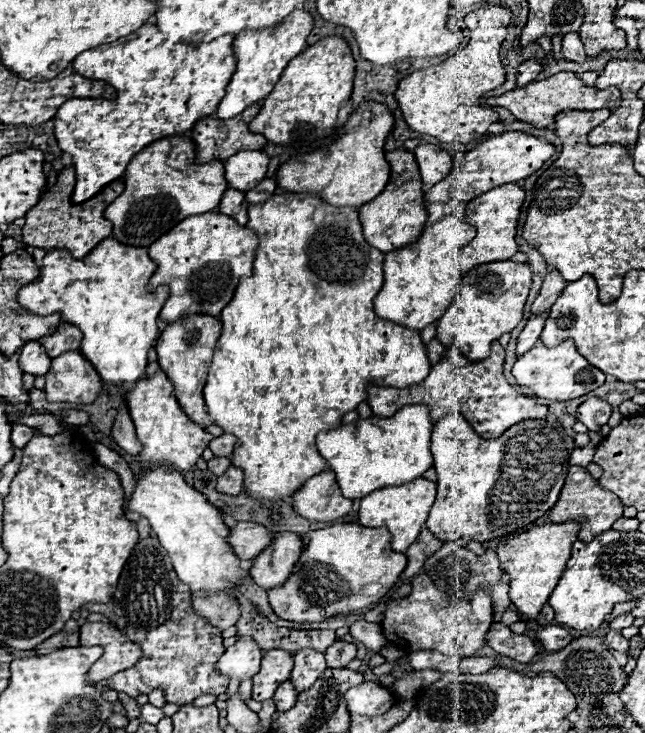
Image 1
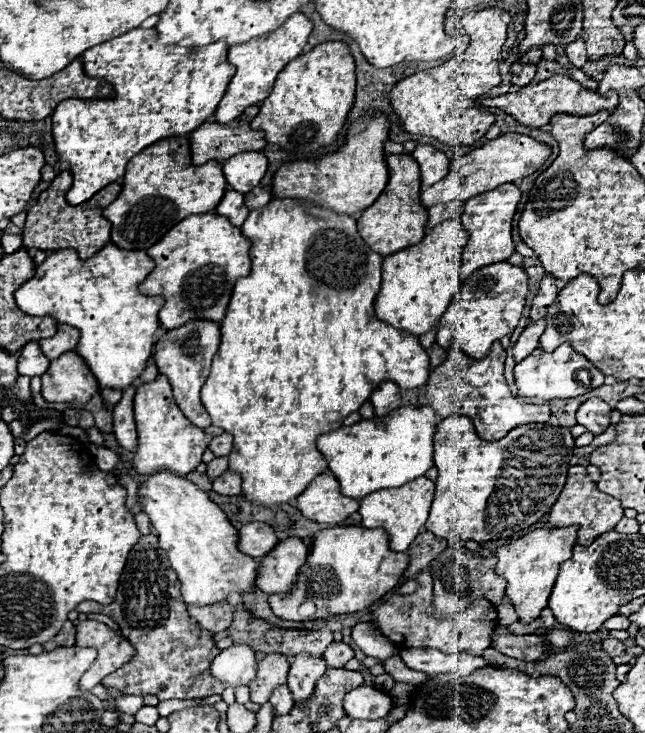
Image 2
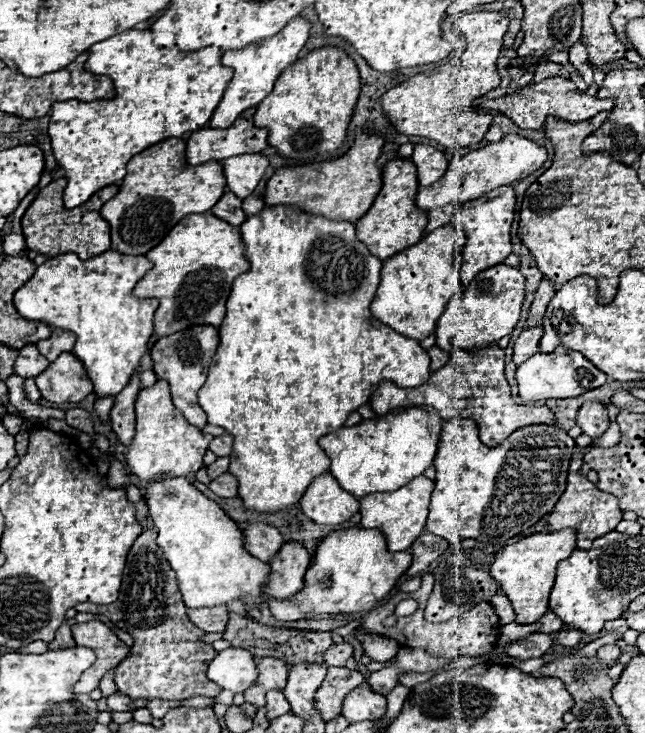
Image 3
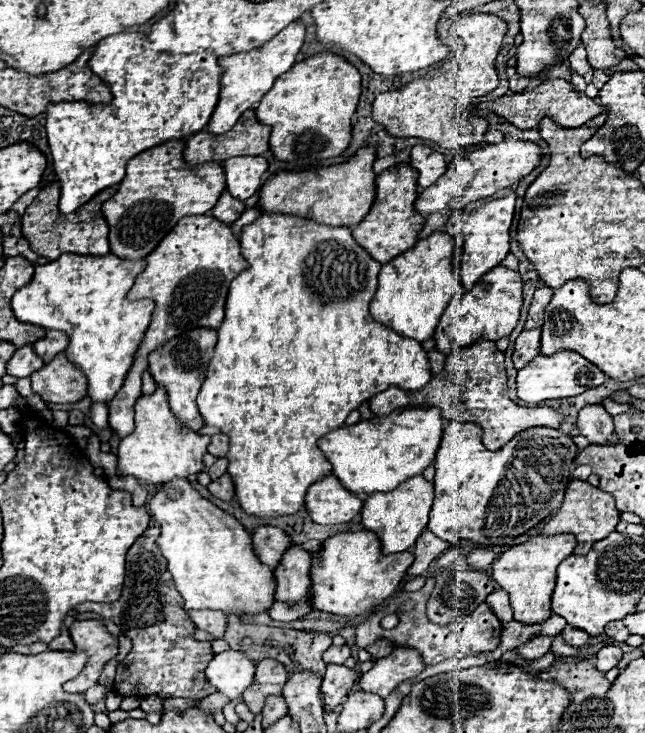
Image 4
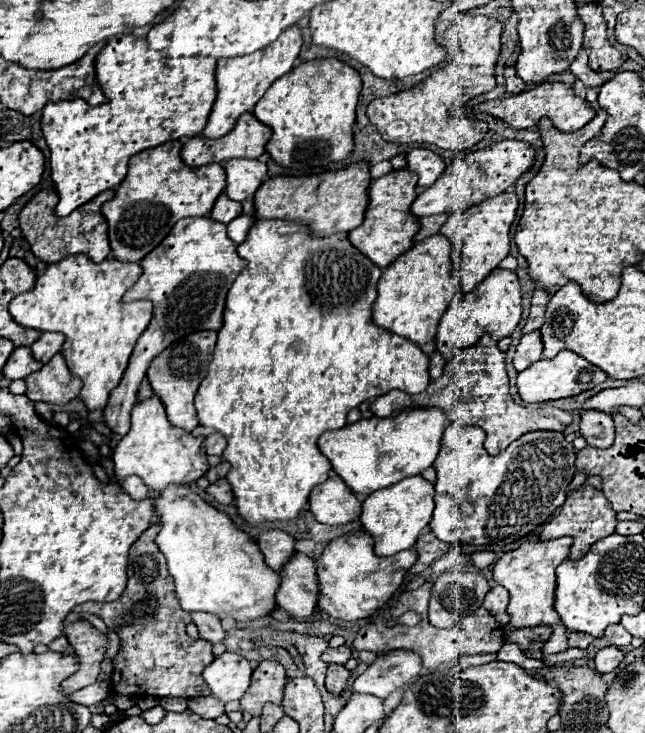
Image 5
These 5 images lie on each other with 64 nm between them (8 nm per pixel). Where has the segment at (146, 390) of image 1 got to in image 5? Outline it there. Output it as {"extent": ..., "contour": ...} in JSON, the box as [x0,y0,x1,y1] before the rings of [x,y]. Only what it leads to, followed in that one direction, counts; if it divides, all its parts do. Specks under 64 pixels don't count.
{"extent":[112,396,208,492],"contour":[[[158,396],[148,398],[146,402],[138,402],[132,408],[132,428],[130,432],[118,442],[112,458],[116,480],[124,480],[128,476],[140,476],[148,488],[160,492],[170,482],[188,484],[198,480],[208,472],[206,454],[202,450],[206,438],[192,436],[186,430],[180,430],[170,424],[166,416],[166,408]]]}

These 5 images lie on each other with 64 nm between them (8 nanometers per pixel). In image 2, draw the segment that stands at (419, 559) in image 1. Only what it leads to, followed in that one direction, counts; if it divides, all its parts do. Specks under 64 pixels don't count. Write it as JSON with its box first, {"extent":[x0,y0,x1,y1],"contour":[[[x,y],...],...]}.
{"extent":[404,532,446,578],"contour":[[[422,532],[418,534],[418,538],[412,542],[408,556],[410,556],[410,566],[406,568],[404,576],[406,578],[414,578],[416,574],[420,574],[430,560],[434,560],[442,550],[446,550],[446,540],[430,534],[430,532]]]}

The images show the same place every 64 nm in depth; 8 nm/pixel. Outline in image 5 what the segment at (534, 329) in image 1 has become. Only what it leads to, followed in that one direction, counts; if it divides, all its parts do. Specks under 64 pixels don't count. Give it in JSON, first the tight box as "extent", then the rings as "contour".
{"extent":[514,330,542,372],"contour":[[[540,330],[522,334],[518,346],[516,346],[516,354],[514,354],[514,368],[518,372],[526,370],[530,364],[534,364],[536,360],[542,358],[542,340],[540,340]]]}

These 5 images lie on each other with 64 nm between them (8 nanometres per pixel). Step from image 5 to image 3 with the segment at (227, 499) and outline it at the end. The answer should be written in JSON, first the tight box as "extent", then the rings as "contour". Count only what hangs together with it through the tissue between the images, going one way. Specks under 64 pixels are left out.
{"extent":[208,472,238,498],"contour":[[[226,472],[226,474],[222,474],[220,478],[212,480],[208,486],[210,486],[210,490],[212,490],[214,494],[218,494],[220,498],[236,498],[236,496],[238,496],[238,480],[236,480],[236,476],[232,476],[230,472]]]}

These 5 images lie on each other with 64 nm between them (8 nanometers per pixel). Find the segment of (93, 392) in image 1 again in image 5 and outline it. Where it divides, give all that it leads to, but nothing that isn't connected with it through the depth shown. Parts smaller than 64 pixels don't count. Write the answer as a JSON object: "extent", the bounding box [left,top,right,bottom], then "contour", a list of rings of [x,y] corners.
{"extent":[26,354,82,404],"contour":[[[56,354],[42,370],[30,374],[26,378],[28,390],[26,396],[32,402],[52,402],[52,404],[68,404],[80,396],[82,382],[70,374],[64,358]]]}

